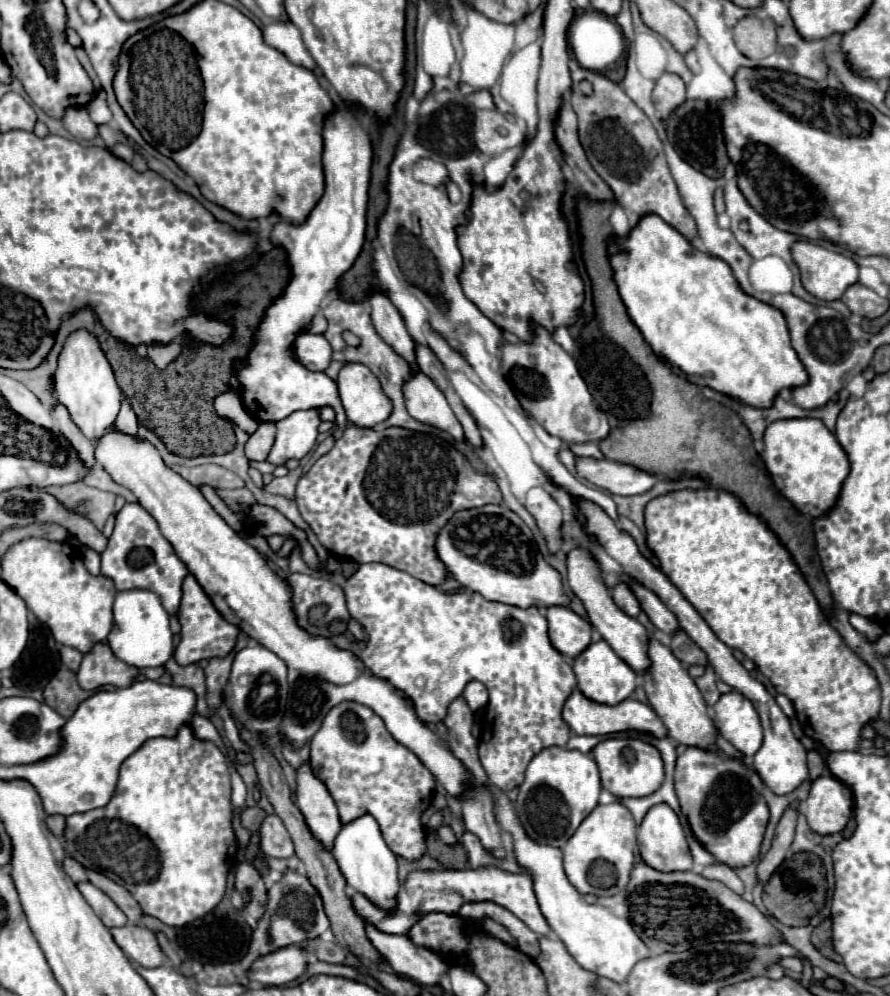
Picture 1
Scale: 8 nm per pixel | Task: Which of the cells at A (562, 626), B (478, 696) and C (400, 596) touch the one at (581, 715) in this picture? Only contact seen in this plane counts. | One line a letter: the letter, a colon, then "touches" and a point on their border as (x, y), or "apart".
A: apart
B: apart
C: touches (562, 713)

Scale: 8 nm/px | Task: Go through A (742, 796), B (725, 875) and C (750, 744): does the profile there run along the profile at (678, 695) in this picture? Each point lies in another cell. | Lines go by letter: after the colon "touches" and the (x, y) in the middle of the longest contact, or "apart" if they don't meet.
A: touches (698, 747)
B: apart
C: touches (714, 721)

